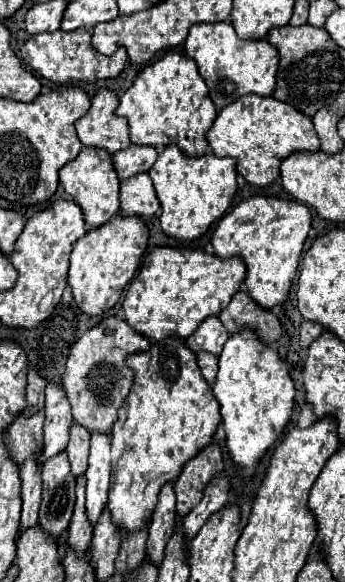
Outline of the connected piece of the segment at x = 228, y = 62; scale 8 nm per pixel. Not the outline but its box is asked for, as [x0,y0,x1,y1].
[186,23,278,111]

